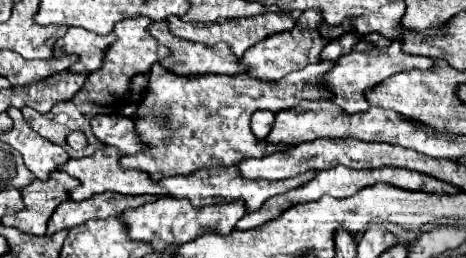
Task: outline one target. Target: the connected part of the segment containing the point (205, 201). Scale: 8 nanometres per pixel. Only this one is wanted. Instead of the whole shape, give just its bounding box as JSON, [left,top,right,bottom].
[158,167,314,213]

